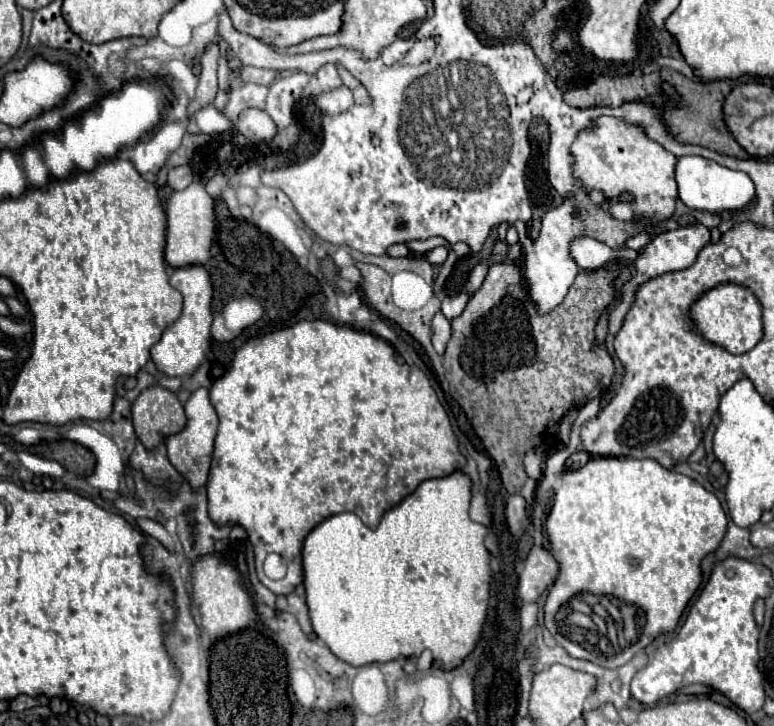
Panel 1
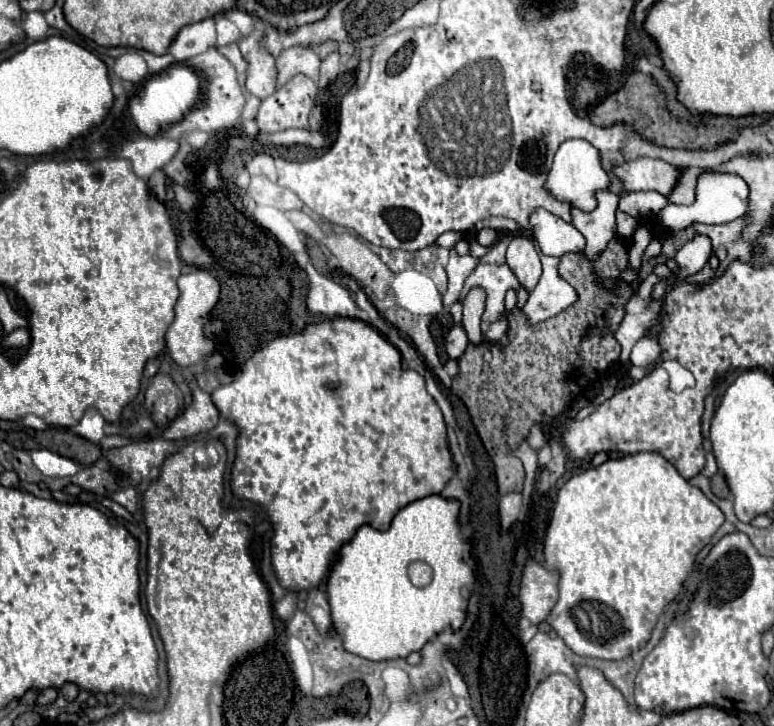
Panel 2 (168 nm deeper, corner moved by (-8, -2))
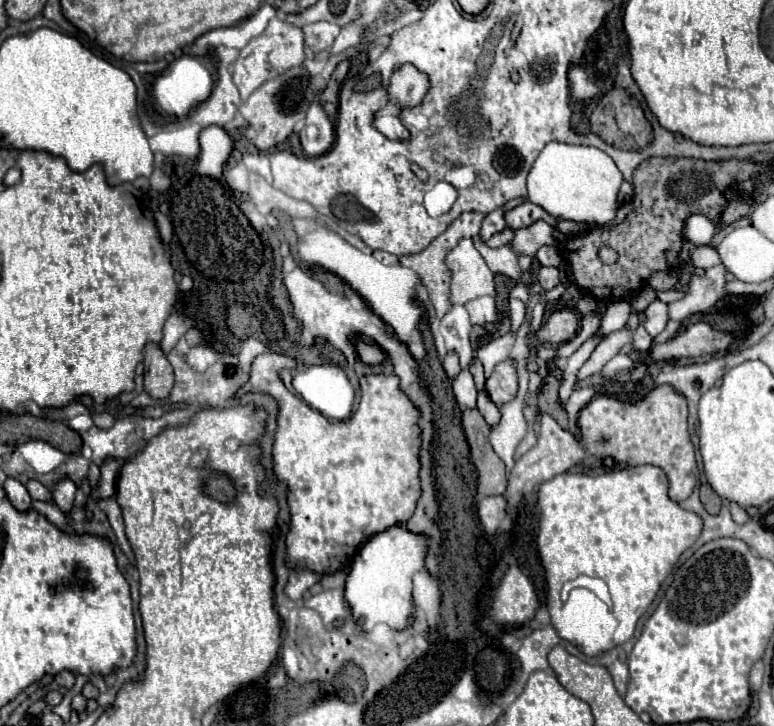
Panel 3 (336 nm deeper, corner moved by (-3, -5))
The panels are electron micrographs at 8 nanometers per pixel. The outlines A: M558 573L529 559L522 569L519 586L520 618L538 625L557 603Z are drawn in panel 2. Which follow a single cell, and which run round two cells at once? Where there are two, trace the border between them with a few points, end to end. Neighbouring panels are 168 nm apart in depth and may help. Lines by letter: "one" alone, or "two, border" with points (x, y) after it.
A: one

